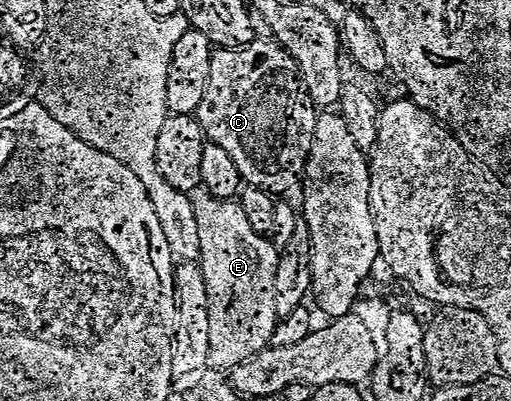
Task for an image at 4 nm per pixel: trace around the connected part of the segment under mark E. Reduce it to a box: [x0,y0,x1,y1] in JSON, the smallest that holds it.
[189,188,279,370]

